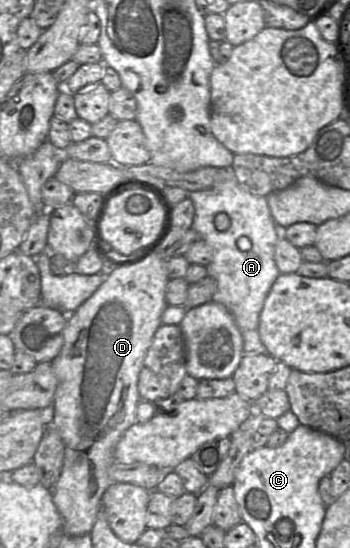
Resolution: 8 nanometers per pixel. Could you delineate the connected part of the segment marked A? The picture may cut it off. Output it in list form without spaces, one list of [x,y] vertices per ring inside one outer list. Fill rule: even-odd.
[[[233,173],[233,178],[207,190],[190,192],[189,197],[195,208],[191,228],[212,248],[212,261],[206,266],[208,276],[214,278],[217,283],[212,301],[222,304],[232,314],[243,337],[245,354],[268,354],[259,335],[259,316],[267,294],[280,275],[280,271],[275,262],[275,246],[279,238],[266,196],[254,195],[241,188]],[[219,213],[227,214],[231,220],[231,225],[226,231],[219,231],[215,227],[214,219]]]

